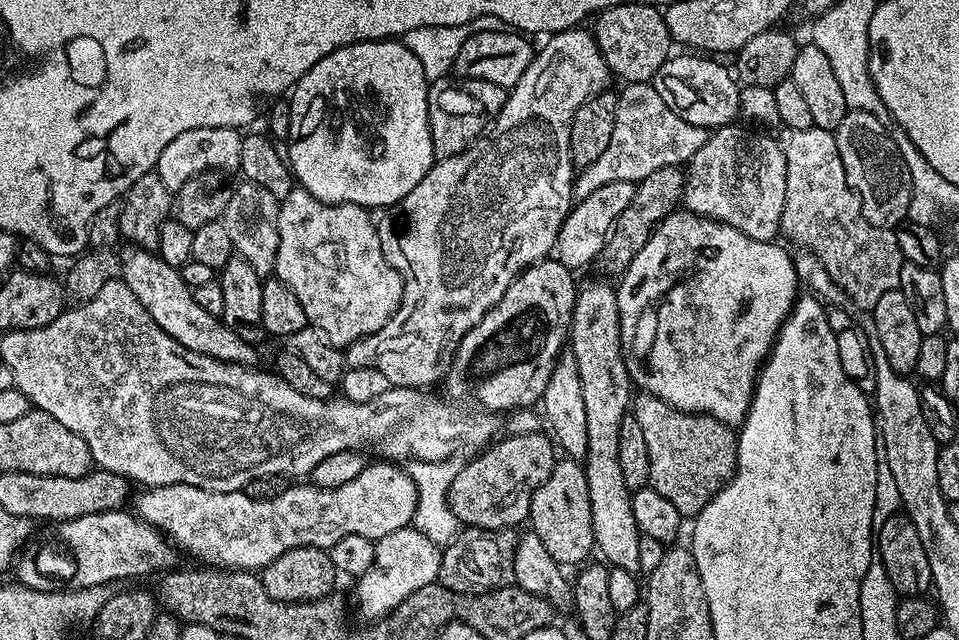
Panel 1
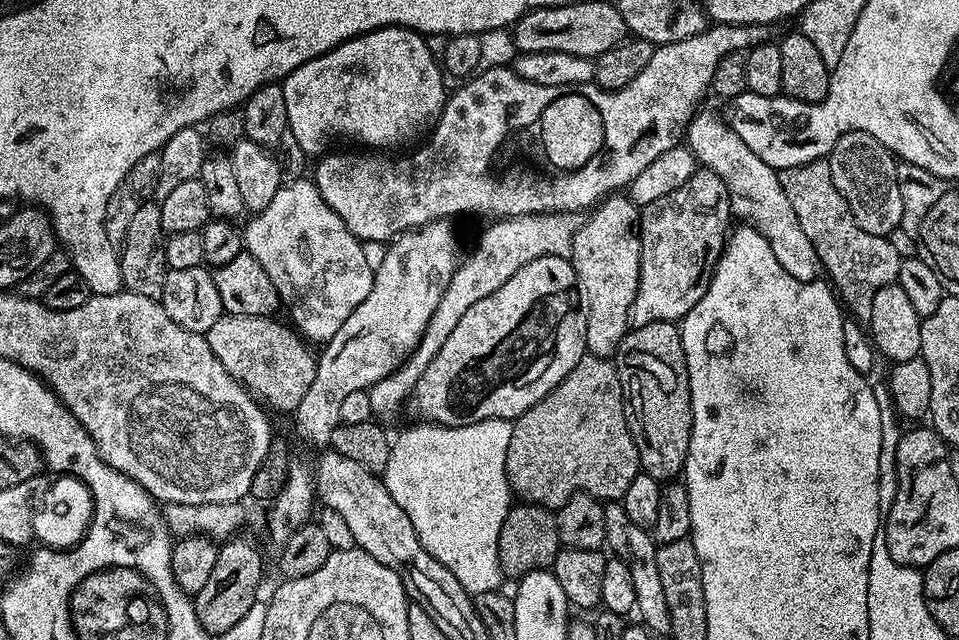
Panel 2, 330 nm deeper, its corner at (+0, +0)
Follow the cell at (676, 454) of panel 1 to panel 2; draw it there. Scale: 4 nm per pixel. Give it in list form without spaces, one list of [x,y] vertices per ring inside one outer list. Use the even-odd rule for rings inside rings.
[[[655,320],[641,328],[632,328],[616,349],[614,363],[624,391],[630,434],[638,446],[641,473],[661,482],[675,481],[684,471],[692,433],[692,395],[679,327],[671,320]]]

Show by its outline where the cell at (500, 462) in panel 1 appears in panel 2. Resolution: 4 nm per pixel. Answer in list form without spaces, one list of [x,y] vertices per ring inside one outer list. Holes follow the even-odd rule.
[[[591,354],[584,355],[578,362],[578,366],[574,366],[574,370],[570,370],[570,374],[566,374],[566,378],[562,378],[562,382],[558,387],[550,394],[546,394],[546,398],[542,398],[542,402],[538,402],[530,410],[526,410],[521,416],[516,417],[512,424],[510,446],[506,450],[506,475],[508,475],[509,489],[513,493],[520,492],[519,499],[521,501],[530,504],[539,504],[541,508],[547,508],[549,510],[558,510],[578,492],[584,492],[588,496],[595,496],[601,502],[623,501],[630,482],[634,482],[634,478],[641,475],[640,459],[638,458],[638,446],[630,434],[628,409],[624,406],[624,391],[620,385],[620,376],[616,372],[615,363],[611,359]]]

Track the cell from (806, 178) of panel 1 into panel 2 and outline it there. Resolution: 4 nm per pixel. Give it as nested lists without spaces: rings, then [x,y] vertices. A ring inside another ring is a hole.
[[[827,159],[781,168],[779,173],[782,190],[786,190],[786,198],[790,198],[790,206],[794,206],[794,214],[798,214],[806,238],[810,238],[814,246],[819,267],[828,271],[827,279],[834,285],[843,307],[849,313],[852,311],[857,321],[868,321],[870,306],[874,306],[874,294],[878,294],[882,286],[896,283],[901,261],[898,250],[894,250],[888,237],[862,230],[847,198],[840,193],[838,186],[834,186]]]

